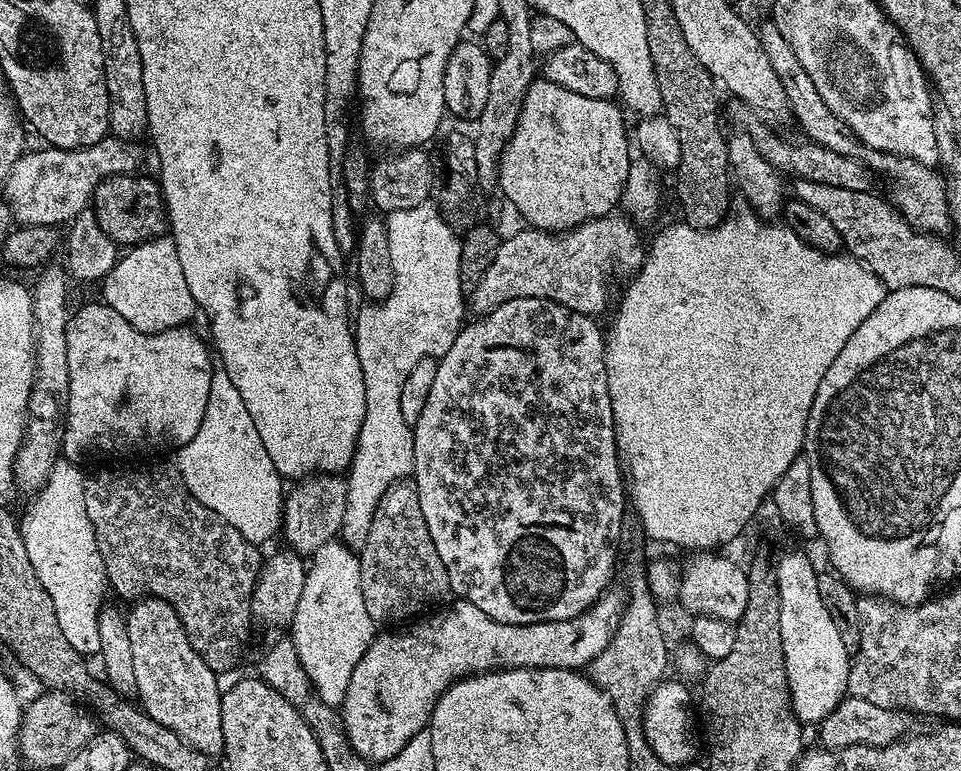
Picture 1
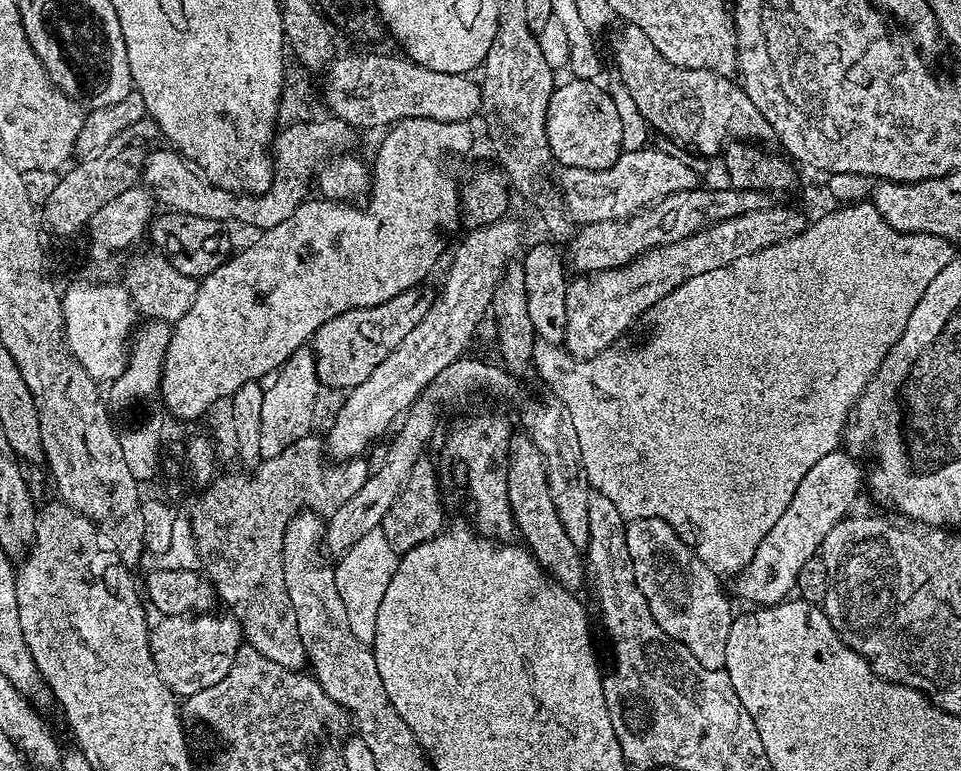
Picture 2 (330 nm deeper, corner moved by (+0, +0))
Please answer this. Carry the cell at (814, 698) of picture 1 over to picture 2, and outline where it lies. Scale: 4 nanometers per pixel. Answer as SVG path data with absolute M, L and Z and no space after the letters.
M844 450L826 454L826 458L818 458L810 470L806 470L806 478L798 482L798 490L786 506L786 514L774 522L770 534L762 538L754 558L734 577L736 592L752 606L767 606L781 603L793 595L798 570L806 566L806 562L820 550L820 544L834 530L839 520L849 515L852 503L860 492L860 484L865 483L866 472L857 457Z

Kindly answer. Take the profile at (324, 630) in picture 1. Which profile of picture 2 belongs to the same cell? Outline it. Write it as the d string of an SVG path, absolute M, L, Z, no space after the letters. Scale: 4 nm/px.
M383 527L370 530L370 534L358 538L350 550L339 557L334 568L334 579L338 586L338 594L342 594L342 606L346 606L346 618L350 622L350 630L354 638L371 645L376 639L378 626L378 606L382 606L382 598L386 595L386 586L390 586L390 578L394 578L394 570L398 563L398 554L390 546Z

